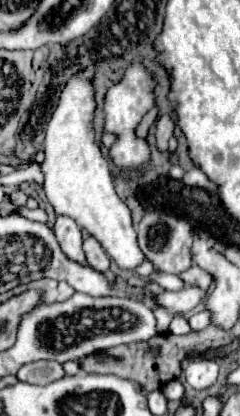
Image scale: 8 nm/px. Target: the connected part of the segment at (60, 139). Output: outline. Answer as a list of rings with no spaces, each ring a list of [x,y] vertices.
[[[86,67],[76,73],[64,87],[58,107],[46,129],[46,159],[42,163],[44,171],[44,191],[52,203],[56,215],[66,215],[74,219],[84,231],[88,231],[108,253],[108,257],[118,265],[118,269],[136,269],[144,261],[144,253],[136,243],[136,231],[132,227],[130,209],[120,201],[114,191],[108,159],[100,153],[96,143],[92,119],[94,119],[94,87],[90,83],[94,67]]]

